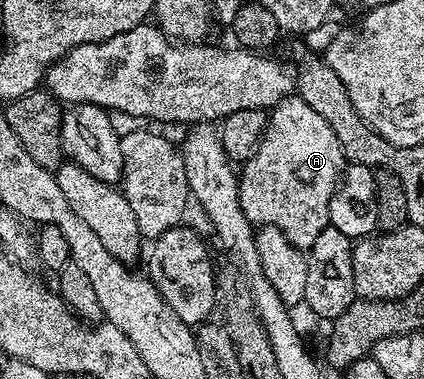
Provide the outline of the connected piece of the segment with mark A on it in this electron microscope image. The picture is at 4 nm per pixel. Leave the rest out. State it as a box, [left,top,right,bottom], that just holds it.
[239,96,345,248]

